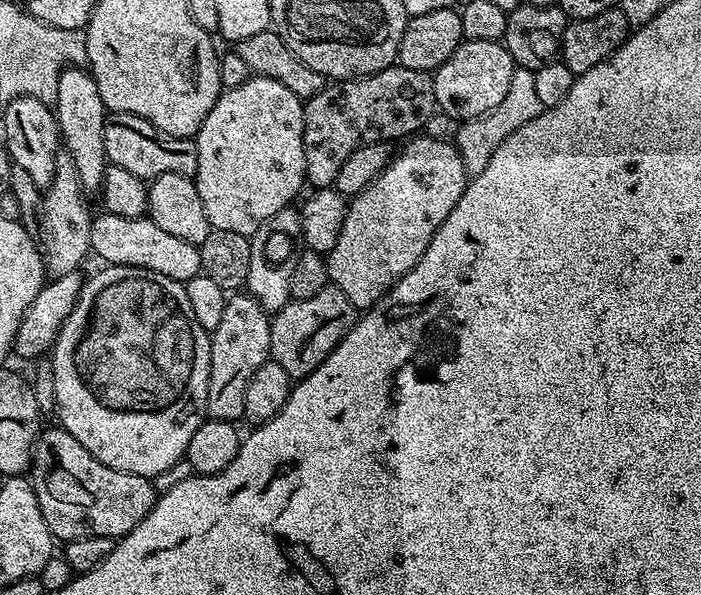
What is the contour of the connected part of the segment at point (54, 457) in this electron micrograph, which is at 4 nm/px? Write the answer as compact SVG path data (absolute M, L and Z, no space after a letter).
M59 426L45 427L36 437L36 445L32 451L30 479L34 494L38 498L38 506L42 510L42 518L46 518L46 526L53 537L60 542L87 536L113 538L124 536L130 530L134 530L134 526L138 526L138 522L142 522L146 514L150 514L150 510L156 505L158 499L156 487L153 486L149 477L114 470L98 462L98 458L91 456L86 446L78 442L78 438L74 438L65 428Z

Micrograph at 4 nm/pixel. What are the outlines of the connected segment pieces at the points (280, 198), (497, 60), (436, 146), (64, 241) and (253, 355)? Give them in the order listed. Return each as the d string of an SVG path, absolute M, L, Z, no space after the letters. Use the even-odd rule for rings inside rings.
M253 75L242 86L221 91L194 137L198 150L198 170L194 177L198 198L202 198L202 210L206 210L208 223L217 233L252 237L274 214L289 207L300 187L305 187L304 106L305 101L282 86L282 82L265 76Z
M465 40L434 73L432 85L437 109L455 122L473 120L478 118L478 114L486 114L486 110L494 110L494 106L506 98L506 90L510 90L510 78L517 67L501 41Z
M416 134L403 141L400 153L393 155L388 164L364 187L344 209L342 230L338 234L338 242L334 242L334 250L326 253L328 261L328 279L331 287L342 290L346 298L358 310L372 308L382 297L398 283L426 254L426 246L430 246L430 238L442 226L446 214L458 206L458 198L462 198L468 186L470 174L465 170L455 143L451 139L439 140L436 136Z
M66 151L56 153L54 162L54 182L42 196L42 211L40 214L39 235L42 240L42 255L44 257L44 270L49 277L55 278L62 274L77 271L87 256L92 252L90 230L94 219L93 213L88 213L86 193L80 187L78 170L74 170L74 158Z
M228 296L222 322L210 333L210 378L206 390L208 416L213 420L239 421L246 406L246 386L254 370L270 359L270 314L252 296Z

